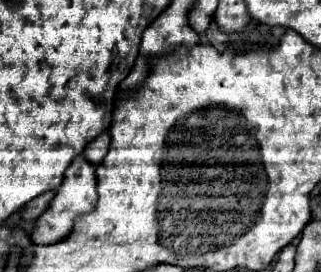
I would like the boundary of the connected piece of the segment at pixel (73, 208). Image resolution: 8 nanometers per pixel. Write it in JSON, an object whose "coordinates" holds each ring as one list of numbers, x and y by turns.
{"coordinates":[[79,155,79,159,75,159,75,163,71,163,71,167,65,173,65,179,61,183,61,187,55,191,53,201,49,203,49,207,41,213,41,217,35,221,35,227,31,231,31,241,37,245,51,245,55,241,65,239,71,233,71,227,75,223,75,217,87,211,93,211,95,203,97,203,99,195,97,195,97,179,95,179,95,167,91,163,87,163,87,159,83,159,83,155]]}

